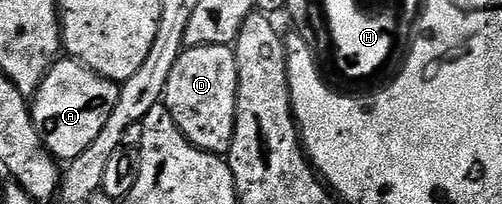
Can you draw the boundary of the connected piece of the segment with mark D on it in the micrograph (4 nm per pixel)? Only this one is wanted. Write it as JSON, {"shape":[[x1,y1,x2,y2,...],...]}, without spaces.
{"shape":[[190,46,180,55,170,80,166,80,163,106,174,116,174,124,198,148,227,155,236,127,238,64,232,46]]}

